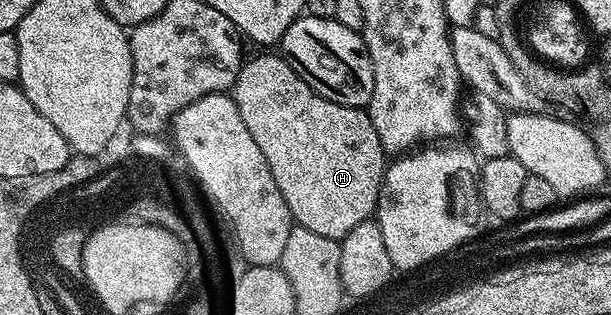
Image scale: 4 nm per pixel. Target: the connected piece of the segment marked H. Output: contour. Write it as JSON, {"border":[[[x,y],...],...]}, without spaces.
{"border":[[[279,54],[255,56],[252,60],[250,57],[237,74],[233,99],[241,114],[241,122],[245,122],[249,134],[253,134],[253,142],[257,142],[261,154],[266,158],[298,227],[313,230],[313,234],[325,234],[325,238],[330,240],[342,241],[353,226],[372,219],[379,207],[385,153],[381,138],[373,128],[370,111],[341,106],[317,94]]]}

